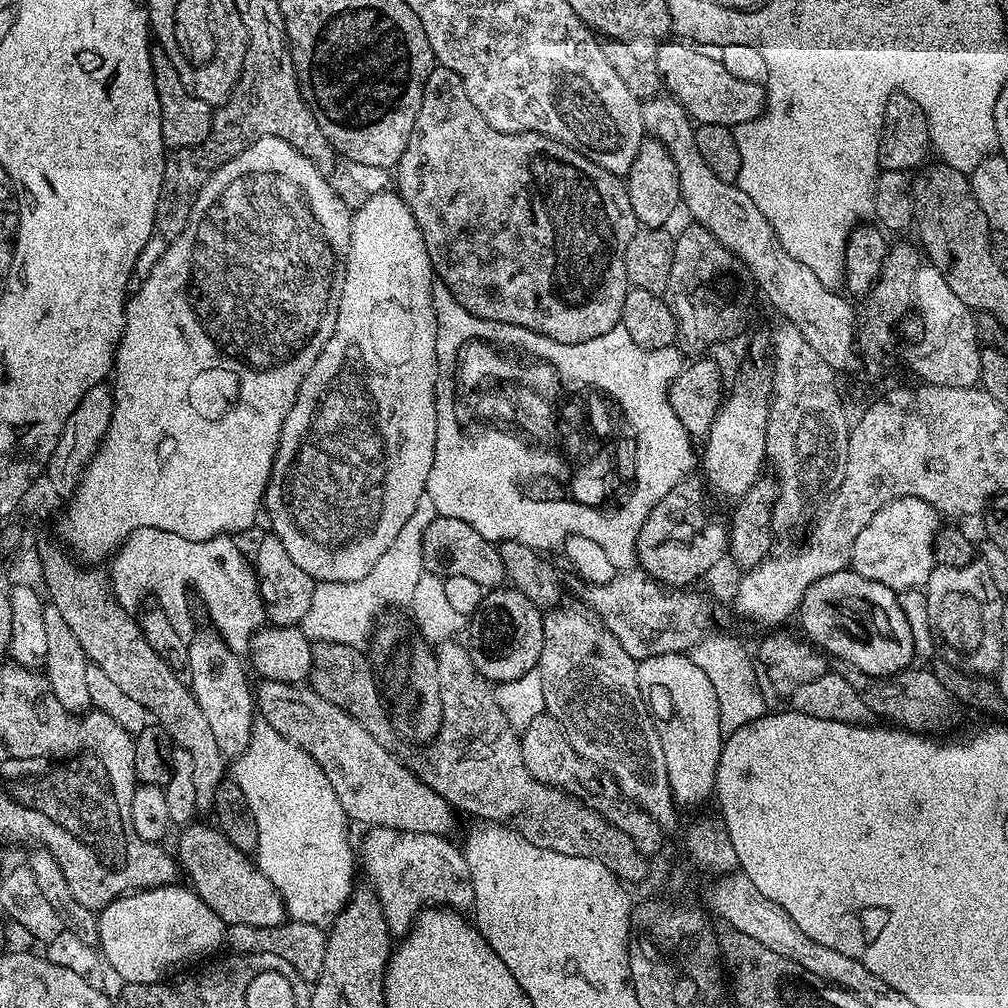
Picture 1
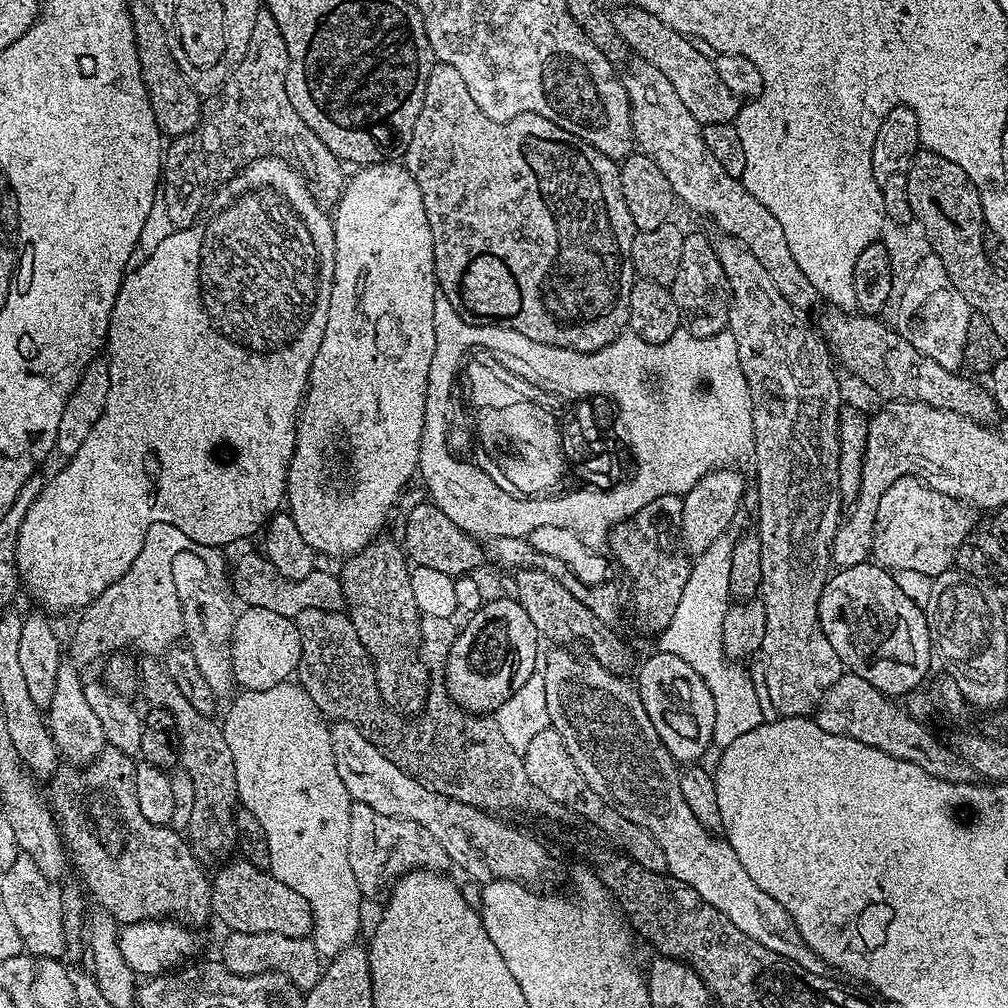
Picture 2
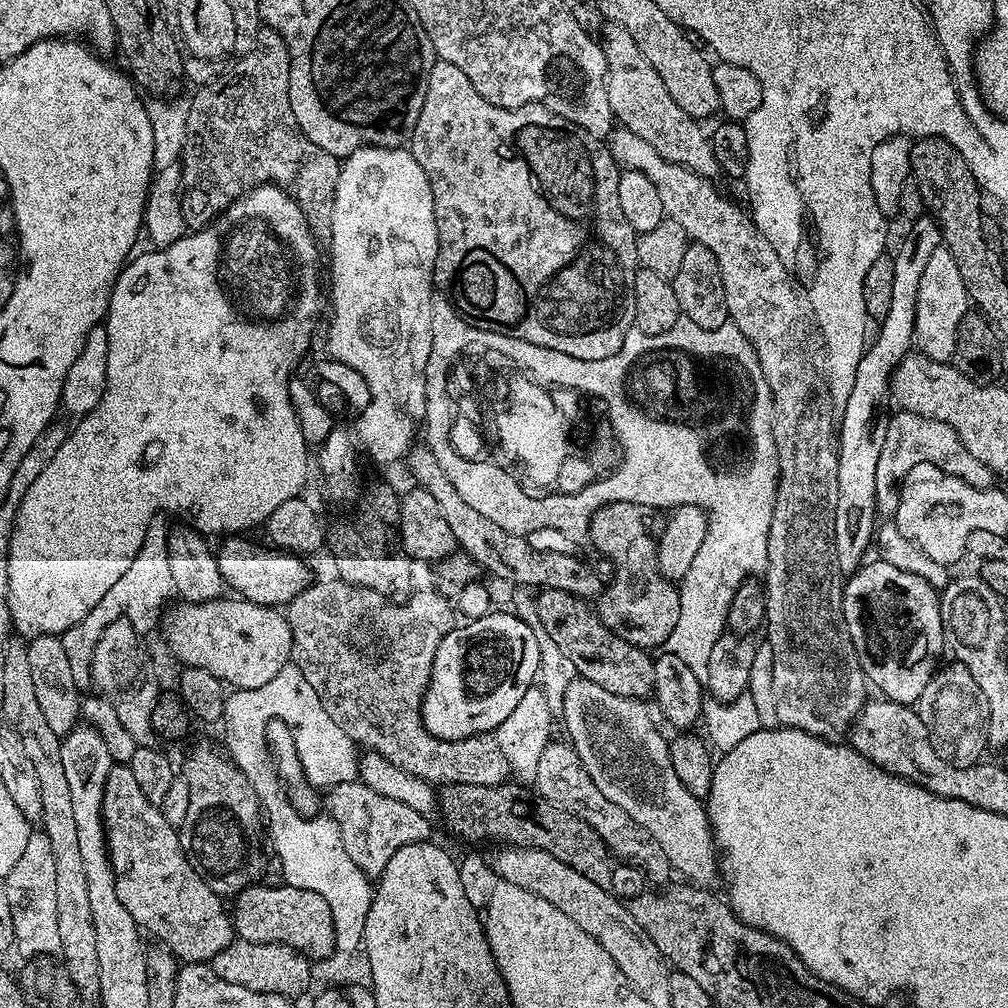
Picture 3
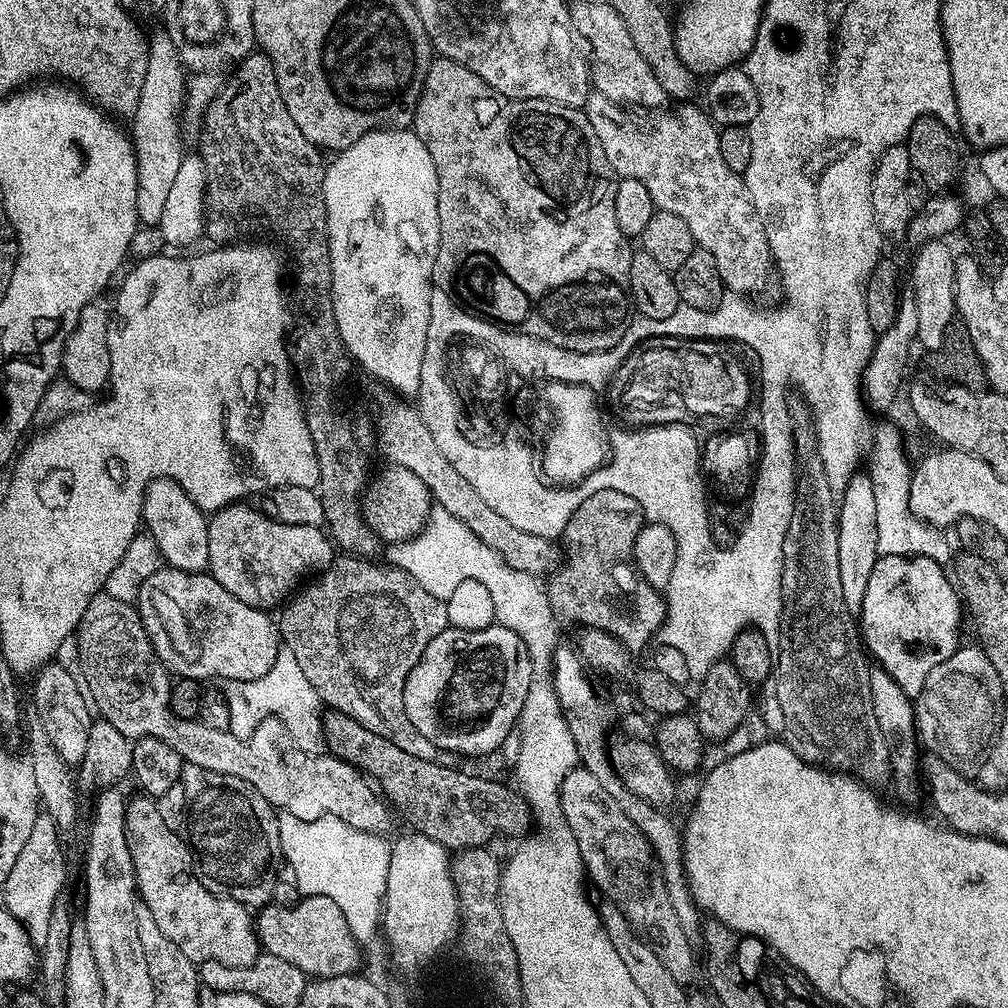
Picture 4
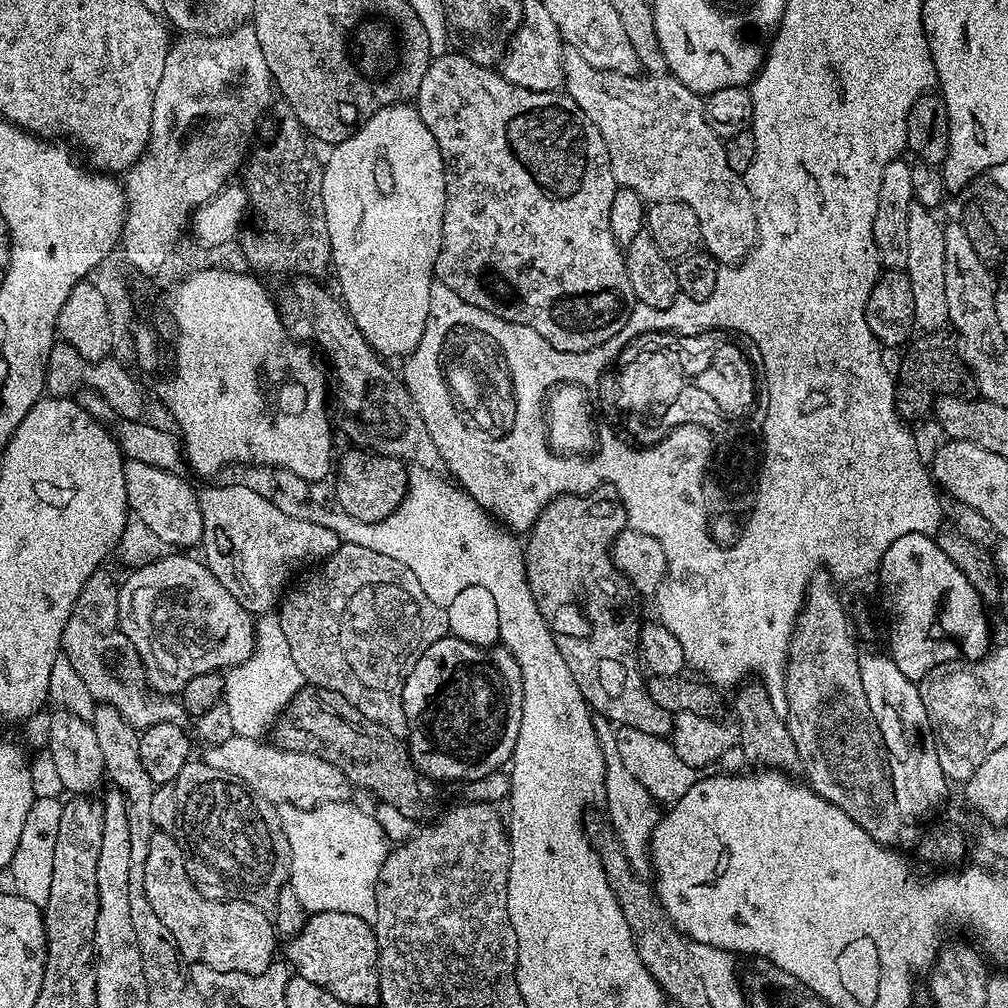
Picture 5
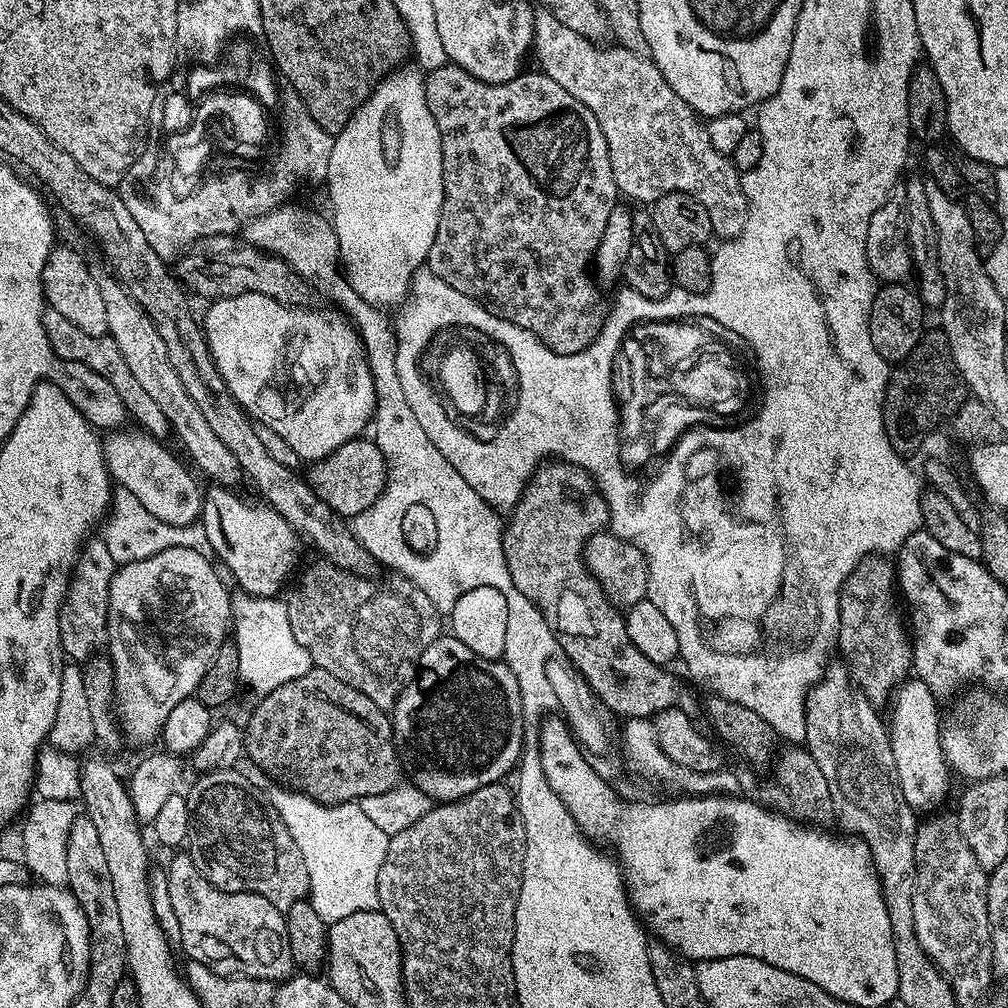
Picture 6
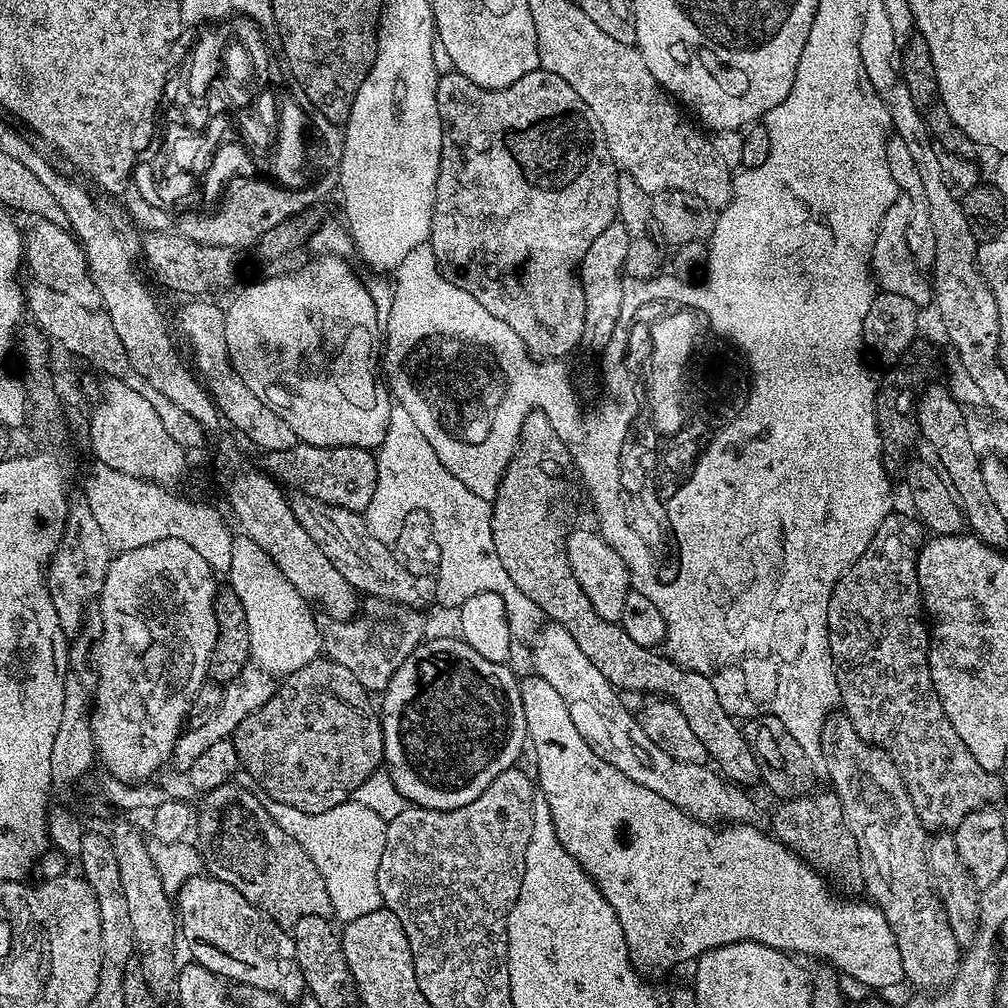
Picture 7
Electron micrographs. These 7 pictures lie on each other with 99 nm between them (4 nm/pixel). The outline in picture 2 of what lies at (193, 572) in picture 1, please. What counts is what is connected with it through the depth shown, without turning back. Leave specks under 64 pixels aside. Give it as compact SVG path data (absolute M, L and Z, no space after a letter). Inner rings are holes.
M156 522L147 530L142 550L126 574L83 612L70 642L71 661L85 666L105 652L120 650L122 646L135 646L146 656L160 656L184 636L184 615L174 585L173 562L177 555L193 549L192 540L172 523Z

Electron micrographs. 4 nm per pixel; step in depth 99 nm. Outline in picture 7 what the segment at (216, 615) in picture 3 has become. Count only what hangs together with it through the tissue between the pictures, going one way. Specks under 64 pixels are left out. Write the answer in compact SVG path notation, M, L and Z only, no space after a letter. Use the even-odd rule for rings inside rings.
M163 538L162 541L150 542L149 545L139 546L137 549L117 552L113 555L110 566L106 570L106 582L102 586L102 590L98 597L98 603L101 608L102 630L104 631L104 635L101 637L98 647L94 652L94 663L97 670L97 686L94 691L94 703L91 705L92 733L94 734L94 746L96 747L96 755L99 763L101 765L104 763L105 766L103 767L106 769L106 772L116 779L123 780L125 785L137 785L141 782L147 781L149 778L152 778L152 775L154 775L164 763L166 765L169 763L172 751L176 745L176 740L179 739L180 733L185 727L188 719L188 708L191 706L193 698L196 697L196 691L209 679L208 663L210 662L210 654L214 650L214 642L216 641L216 635L218 634L218 622L214 618L214 598L218 591L218 583L216 584L215 579L217 579L217 577L214 575L214 571L211 566L207 564L206 559L202 558L201 554L198 554L198 552L195 551L189 543L179 541L178 538Z

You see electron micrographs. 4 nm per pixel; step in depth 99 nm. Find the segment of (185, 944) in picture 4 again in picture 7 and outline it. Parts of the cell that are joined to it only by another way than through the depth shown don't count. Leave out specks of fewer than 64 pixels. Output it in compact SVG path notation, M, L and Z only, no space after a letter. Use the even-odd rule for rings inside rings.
M199 874L181 886L178 899L178 932L183 943L184 940L188 943L188 948L192 951L191 959L195 963L206 966L206 970L225 981L237 980L237 985L273 992L283 1000L296 1002L305 995L303 974L296 961L293 937L262 909L255 908L246 897L238 894L234 886L217 880L211 874Z

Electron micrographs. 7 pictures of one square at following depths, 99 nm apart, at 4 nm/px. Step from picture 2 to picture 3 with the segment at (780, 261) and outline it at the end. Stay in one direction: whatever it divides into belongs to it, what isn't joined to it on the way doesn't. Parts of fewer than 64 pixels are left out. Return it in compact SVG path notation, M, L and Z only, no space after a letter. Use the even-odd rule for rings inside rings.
M605 23L602 28L602 47L606 58L606 70L608 71L608 93L610 94L610 108L612 115L618 121L619 127L629 128L638 138L650 142L654 150L662 158L666 158L675 164L681 164L697 172L699 176L716 178L721 175L718 162L714 158L711 139L702 129L701 121L693 116L688 116L670 98L670 93L666 91L666 86L662 78L646 62L642 50L634 43L634 38L630 38L630 33L622 30L622 26Z

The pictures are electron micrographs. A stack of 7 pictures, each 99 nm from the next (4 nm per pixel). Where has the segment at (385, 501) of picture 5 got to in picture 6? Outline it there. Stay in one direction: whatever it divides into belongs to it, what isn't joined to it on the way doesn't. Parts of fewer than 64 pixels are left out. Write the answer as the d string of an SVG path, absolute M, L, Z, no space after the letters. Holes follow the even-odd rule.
M357 438L338 446L329 456L315 461L306 473L306 481L315 493L316 499L333 509L341 518L351 518L362 514L382 494L388 481L388 467L382 450L378 450L375 439Z

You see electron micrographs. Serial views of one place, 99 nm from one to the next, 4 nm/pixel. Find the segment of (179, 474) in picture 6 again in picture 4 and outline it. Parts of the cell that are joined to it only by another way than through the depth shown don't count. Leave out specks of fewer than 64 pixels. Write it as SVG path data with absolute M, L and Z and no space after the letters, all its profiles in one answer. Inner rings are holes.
M153 480L144 495L143 527L154 538L163 563L183 572L200 574L208 567L209 517L175 480Z

